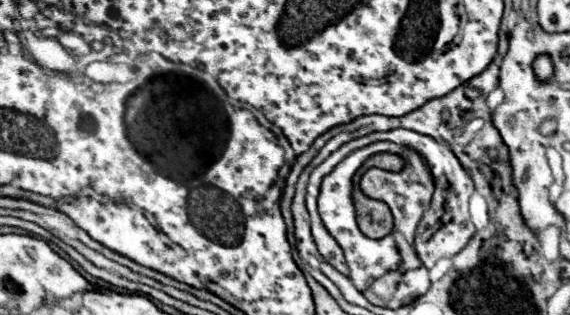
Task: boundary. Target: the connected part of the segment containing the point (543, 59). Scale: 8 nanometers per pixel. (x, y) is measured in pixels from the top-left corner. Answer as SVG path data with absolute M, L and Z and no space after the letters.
M548 55L536 57L536 61L532 63L532 69L534 69L538 81L548 81L554 73L554 65L552 65L552 59Z

